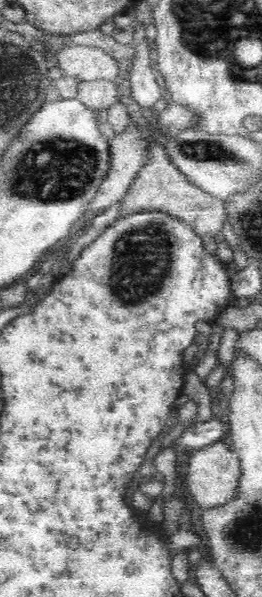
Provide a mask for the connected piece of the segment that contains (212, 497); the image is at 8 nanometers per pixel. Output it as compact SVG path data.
M227 440L188 453L186 484L194 501L202 510L212 509L232 501L240 487L241 465L238 454L230 449Z

